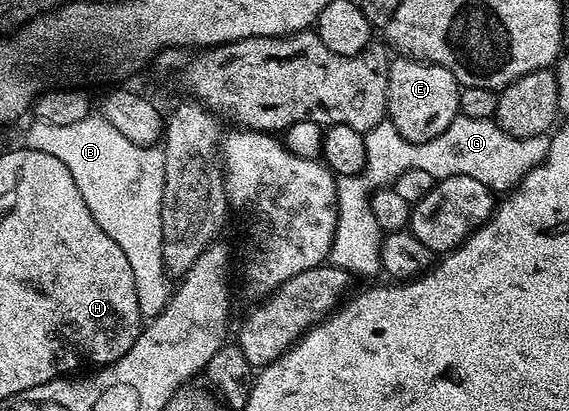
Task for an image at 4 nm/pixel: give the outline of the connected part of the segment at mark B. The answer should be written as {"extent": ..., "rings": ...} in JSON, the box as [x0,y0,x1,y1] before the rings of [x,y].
{"extent":[25,117,172,320],"rings":[[[101,117],[76,121],[73,125],[32,123],[26,131],[25,146],[64,161],[64,169],[72,173],[72,181],[76,181],[76,189],[80,189],[88,213],[92,213],[96,225],[124,249],[124,257],[128,257],[128,265],[132,265],[136,305],[143,320],[154,319],[170,302],[172,294],[172,279],[162,256],[163,148],[134,145],[120,129],[112,129]]]}

